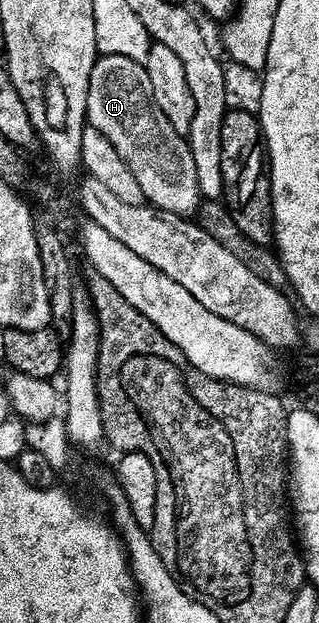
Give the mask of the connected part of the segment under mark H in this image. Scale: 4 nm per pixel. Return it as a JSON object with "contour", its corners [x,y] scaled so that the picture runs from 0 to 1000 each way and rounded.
{"contour":[[[307,88],[298,108],[285,112],[282,146],[273,154],[270,194],[326,220],[320,222],[357,241],[379,257],[420,278],[455,307],[473,313],[470,323],[492,327],[514,342],[599,347],[630,321],[636,289],[614,246],[592,238],[589,223],[542,205],[520,183],[492,172],[480,157],[473,127],[451,101],[398,88]]]}

